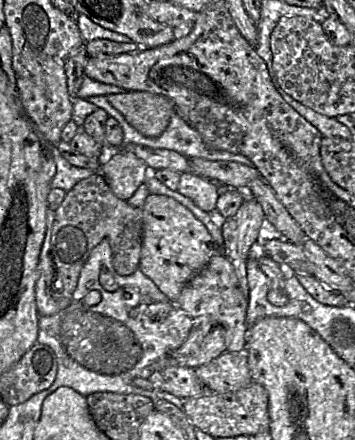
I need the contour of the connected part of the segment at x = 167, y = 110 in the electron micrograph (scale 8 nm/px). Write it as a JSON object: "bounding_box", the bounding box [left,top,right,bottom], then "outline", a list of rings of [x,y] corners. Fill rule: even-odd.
{"bounding_box":[106,91,176,138],"outline":[[[148,91],[110,94],[106,99],[132,127],[150,138],[159,137],[176,113],[176,106],[171,99]]]}

